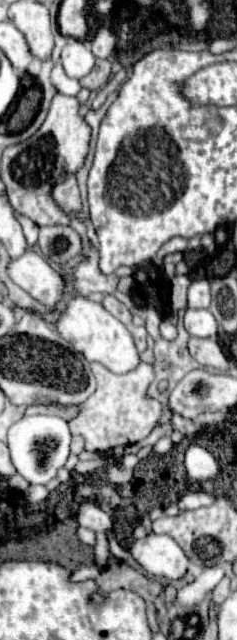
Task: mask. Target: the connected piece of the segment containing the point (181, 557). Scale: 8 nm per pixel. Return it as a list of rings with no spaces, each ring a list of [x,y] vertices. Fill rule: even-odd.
[[[150,533],[148,537],[134,541],[130,553],[146,569],[146,573],[156,579],[178,581],[188,573],[190,567],[186,553],[168,535]]]

